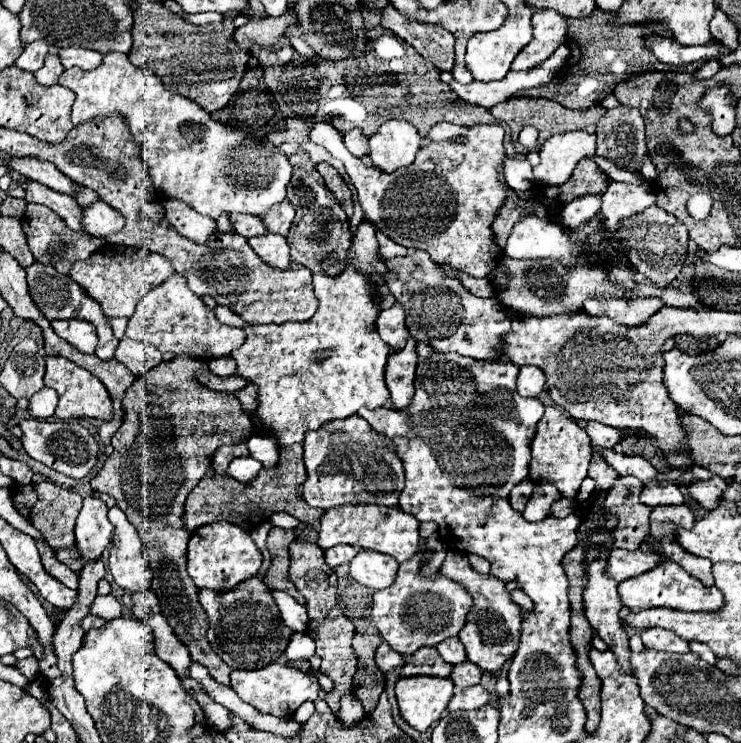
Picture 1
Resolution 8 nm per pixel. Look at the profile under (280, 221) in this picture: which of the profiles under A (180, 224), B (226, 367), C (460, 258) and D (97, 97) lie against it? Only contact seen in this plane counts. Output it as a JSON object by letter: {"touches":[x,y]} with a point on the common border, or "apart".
{"A":"apart","B":"apart","C":"apart","D":{"touches":[272,206]}}

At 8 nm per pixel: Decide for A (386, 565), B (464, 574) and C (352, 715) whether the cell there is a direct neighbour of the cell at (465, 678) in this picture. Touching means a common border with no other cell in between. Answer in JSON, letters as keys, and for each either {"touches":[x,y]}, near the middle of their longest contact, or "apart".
{"A":"apart","B":{"touches":[476,666]},"C":"apart"}

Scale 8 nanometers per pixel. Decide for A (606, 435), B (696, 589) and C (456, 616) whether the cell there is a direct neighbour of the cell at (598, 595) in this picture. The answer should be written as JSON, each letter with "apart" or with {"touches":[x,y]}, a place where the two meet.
{"A":"apart","B":{"touches":[620,596]},"C":"apart"}

